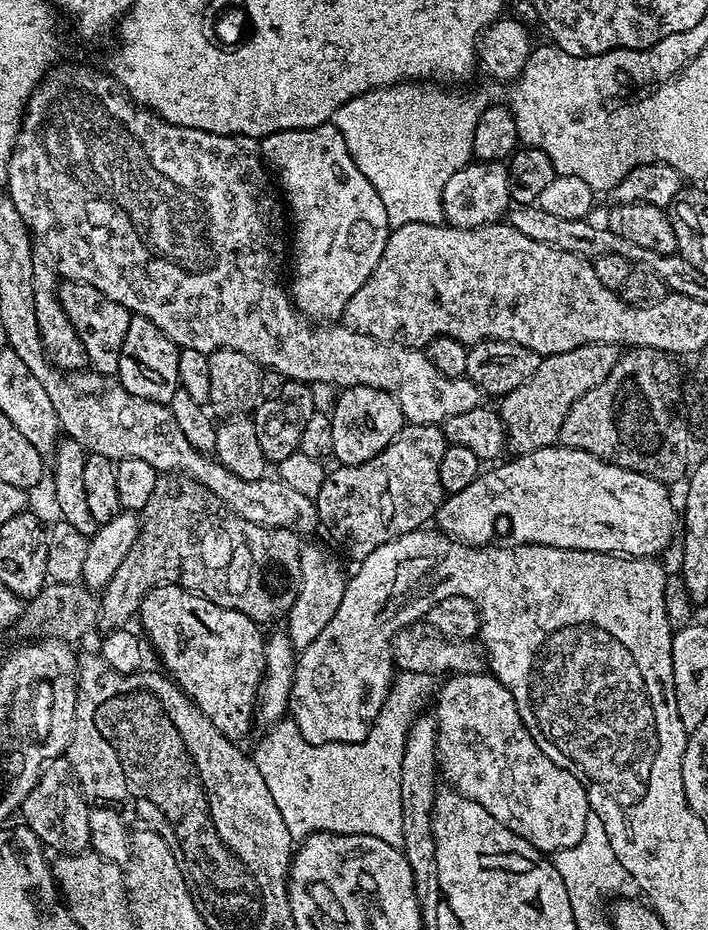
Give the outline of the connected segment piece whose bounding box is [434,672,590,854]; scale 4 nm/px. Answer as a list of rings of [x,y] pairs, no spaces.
[[[471,672],[461,676],[452,674],[439,685],[434,706],[435,704],[436,759],[455,791],[478,802],[487,812],[494,814],[502,826],[518,834],[518,838],[530,842],[530,846],[539,852],[555,854],[582,842],[582,838],[590,831],[590,809],[584,783],[574,778],[570,770],[562,770],[562,766],[550,762],[550,758],[538,750],[534,738],[530,738],[518,714],[518,706],[510,690],[506,690],[502,682],[484,672]]]

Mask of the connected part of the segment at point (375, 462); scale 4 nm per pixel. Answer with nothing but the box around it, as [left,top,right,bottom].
[315,448,417,562]

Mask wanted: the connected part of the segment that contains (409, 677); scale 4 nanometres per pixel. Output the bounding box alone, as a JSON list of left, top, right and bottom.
[254,672,417,847]

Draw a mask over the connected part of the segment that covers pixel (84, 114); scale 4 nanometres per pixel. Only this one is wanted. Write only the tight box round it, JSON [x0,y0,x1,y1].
[6,64,482,425]

